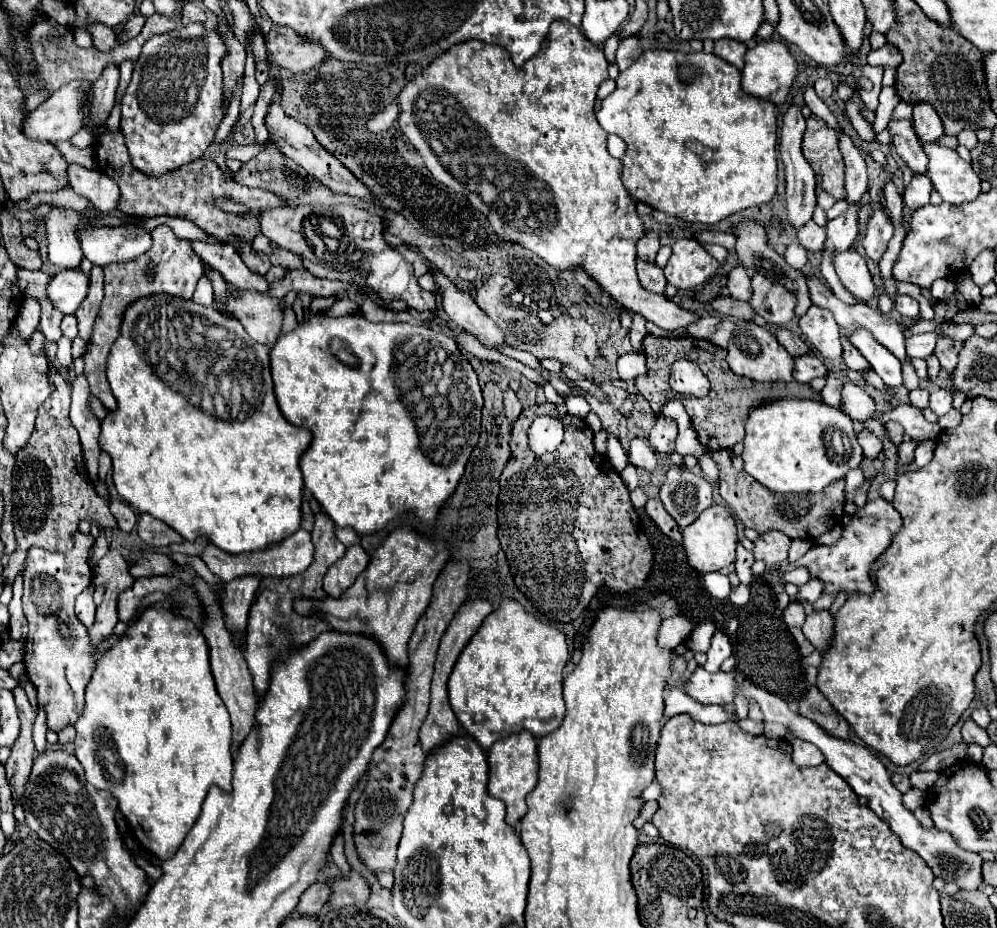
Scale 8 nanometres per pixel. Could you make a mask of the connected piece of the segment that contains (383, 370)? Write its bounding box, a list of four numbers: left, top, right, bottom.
[271,315,483,535]

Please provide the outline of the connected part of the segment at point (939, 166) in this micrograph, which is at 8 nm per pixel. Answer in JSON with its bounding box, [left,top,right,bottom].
[925,143,981,205]

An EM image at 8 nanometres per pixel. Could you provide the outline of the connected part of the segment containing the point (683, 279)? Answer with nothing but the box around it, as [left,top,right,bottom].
[665,237,719,289]

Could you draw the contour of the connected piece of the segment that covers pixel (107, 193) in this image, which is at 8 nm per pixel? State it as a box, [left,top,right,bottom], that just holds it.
[67,163,119,211]

